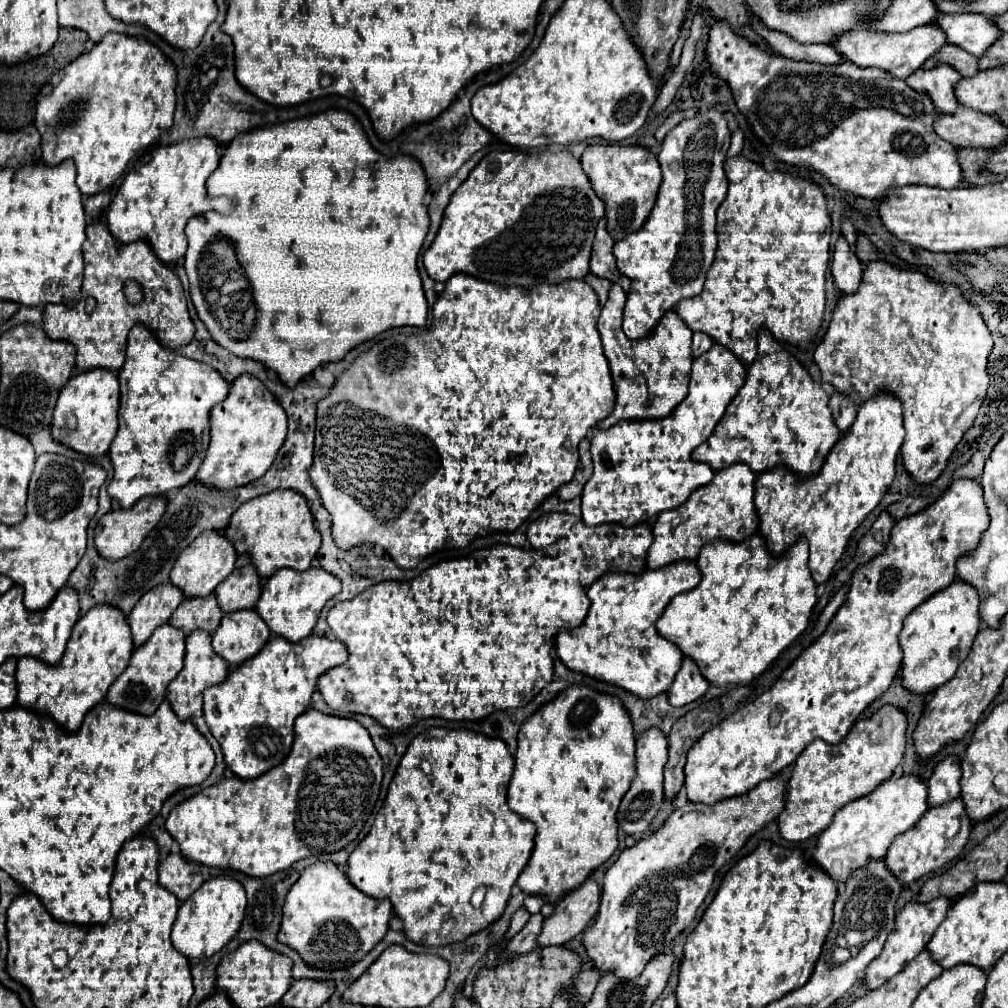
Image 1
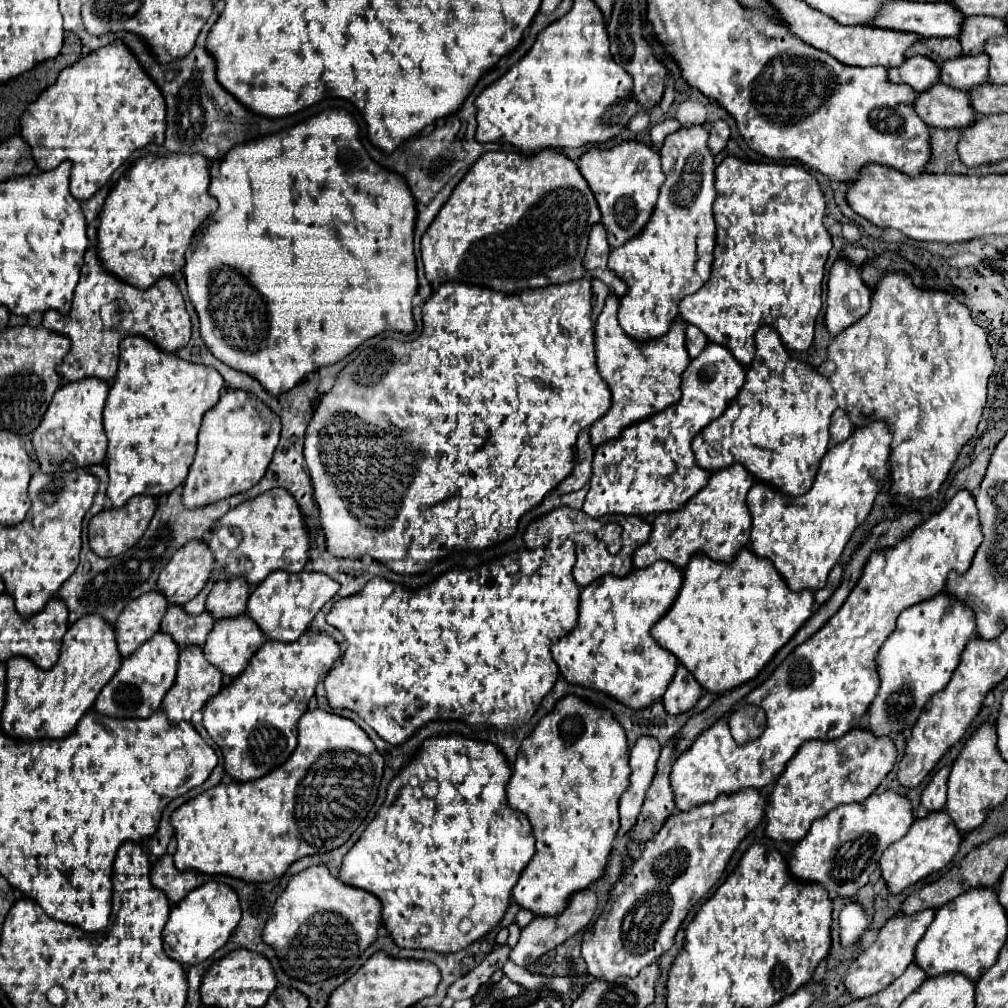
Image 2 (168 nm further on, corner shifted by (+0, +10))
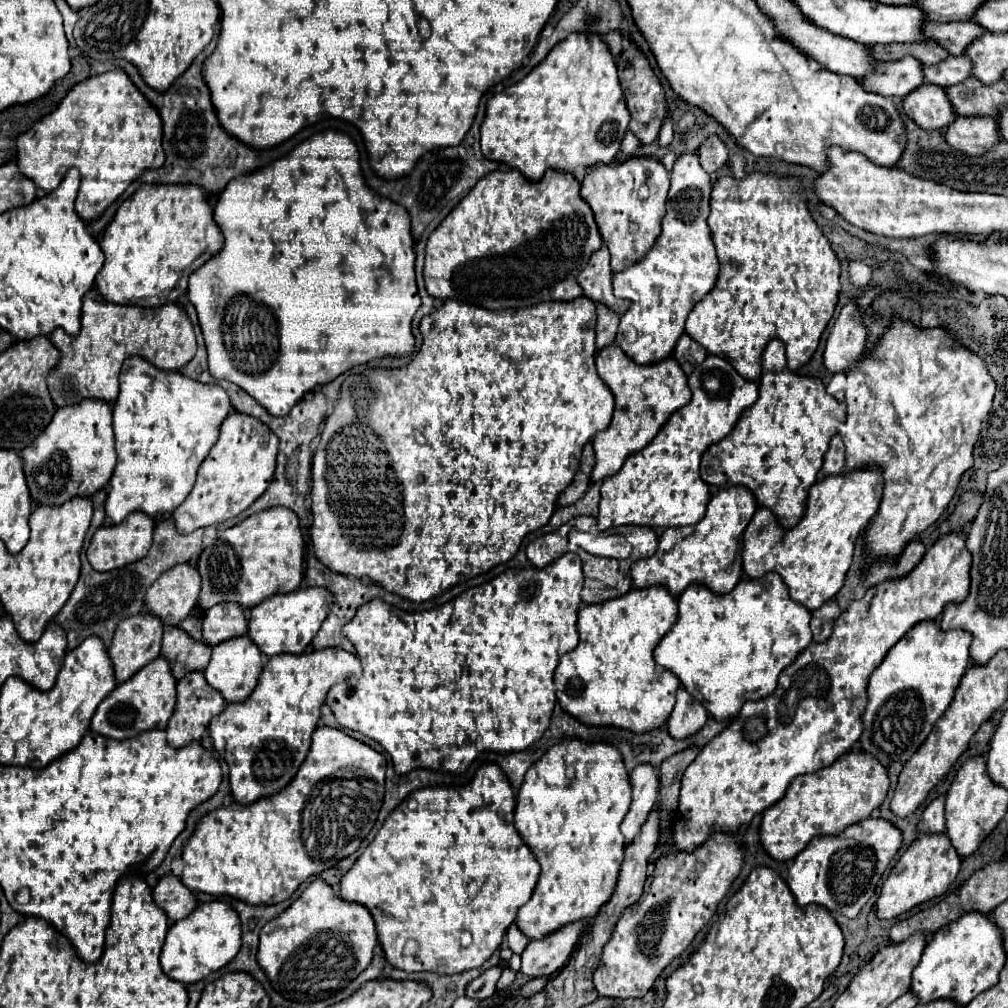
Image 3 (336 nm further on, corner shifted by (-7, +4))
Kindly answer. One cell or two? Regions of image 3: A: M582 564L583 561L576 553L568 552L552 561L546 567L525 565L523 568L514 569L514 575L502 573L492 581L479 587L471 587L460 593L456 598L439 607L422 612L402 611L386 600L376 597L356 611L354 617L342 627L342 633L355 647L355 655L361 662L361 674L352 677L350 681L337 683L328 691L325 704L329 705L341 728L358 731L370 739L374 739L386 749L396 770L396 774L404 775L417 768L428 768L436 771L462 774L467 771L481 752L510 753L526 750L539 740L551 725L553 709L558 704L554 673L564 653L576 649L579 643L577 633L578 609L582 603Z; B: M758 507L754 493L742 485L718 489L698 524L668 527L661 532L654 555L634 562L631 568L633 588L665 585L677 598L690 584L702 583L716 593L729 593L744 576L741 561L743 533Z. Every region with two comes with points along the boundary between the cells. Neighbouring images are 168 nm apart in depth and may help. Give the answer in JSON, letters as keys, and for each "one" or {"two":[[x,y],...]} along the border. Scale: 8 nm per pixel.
{"A":"one","B":"one"}

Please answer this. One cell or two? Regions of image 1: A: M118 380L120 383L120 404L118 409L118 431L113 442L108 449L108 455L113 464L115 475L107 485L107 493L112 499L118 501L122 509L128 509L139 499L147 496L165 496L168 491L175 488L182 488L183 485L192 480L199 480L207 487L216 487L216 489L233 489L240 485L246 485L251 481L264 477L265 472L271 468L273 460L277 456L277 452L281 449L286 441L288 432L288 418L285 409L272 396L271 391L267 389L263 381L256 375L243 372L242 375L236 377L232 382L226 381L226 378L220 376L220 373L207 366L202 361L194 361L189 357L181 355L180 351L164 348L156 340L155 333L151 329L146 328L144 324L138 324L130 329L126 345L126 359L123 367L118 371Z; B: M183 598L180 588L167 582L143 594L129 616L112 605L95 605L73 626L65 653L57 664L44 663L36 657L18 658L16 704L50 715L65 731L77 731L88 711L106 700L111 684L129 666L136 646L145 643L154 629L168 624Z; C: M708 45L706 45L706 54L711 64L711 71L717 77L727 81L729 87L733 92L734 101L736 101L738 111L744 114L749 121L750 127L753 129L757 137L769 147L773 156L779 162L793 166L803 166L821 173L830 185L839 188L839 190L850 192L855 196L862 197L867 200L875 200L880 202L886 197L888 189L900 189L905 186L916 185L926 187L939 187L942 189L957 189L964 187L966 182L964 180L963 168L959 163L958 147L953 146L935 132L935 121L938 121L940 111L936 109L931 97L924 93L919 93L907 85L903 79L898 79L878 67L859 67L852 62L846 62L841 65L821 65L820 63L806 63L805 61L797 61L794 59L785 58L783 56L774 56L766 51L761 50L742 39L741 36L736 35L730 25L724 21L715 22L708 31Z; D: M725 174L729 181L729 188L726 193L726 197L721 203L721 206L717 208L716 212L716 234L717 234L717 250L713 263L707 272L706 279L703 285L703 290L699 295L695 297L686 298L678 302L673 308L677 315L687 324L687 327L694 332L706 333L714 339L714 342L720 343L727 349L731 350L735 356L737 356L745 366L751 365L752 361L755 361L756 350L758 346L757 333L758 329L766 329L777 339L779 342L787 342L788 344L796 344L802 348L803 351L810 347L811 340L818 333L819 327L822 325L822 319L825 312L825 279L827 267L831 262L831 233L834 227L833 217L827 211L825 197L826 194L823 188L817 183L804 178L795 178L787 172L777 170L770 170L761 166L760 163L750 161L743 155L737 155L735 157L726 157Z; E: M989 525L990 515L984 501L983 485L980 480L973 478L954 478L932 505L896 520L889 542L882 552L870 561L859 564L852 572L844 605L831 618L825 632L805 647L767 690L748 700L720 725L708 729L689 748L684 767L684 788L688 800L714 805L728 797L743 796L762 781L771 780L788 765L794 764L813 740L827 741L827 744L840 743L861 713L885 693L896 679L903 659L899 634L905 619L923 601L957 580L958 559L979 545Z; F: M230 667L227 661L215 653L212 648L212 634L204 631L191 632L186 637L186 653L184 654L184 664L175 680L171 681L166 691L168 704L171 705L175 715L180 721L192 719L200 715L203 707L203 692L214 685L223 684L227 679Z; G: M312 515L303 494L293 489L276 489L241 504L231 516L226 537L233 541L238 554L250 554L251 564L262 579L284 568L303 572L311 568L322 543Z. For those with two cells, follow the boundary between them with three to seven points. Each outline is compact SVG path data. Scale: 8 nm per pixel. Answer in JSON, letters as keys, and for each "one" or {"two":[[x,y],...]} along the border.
{"A":{"two":[[230,382],[227,394],[209,413],[210,438],[203,460],[196,473],[196,479]]},"B":{"two":[[127,616],[126,621],[130,629],[132,641],[136,645]]},"C":"one","D":"one","E":"one","F":"one","G":"one"}

